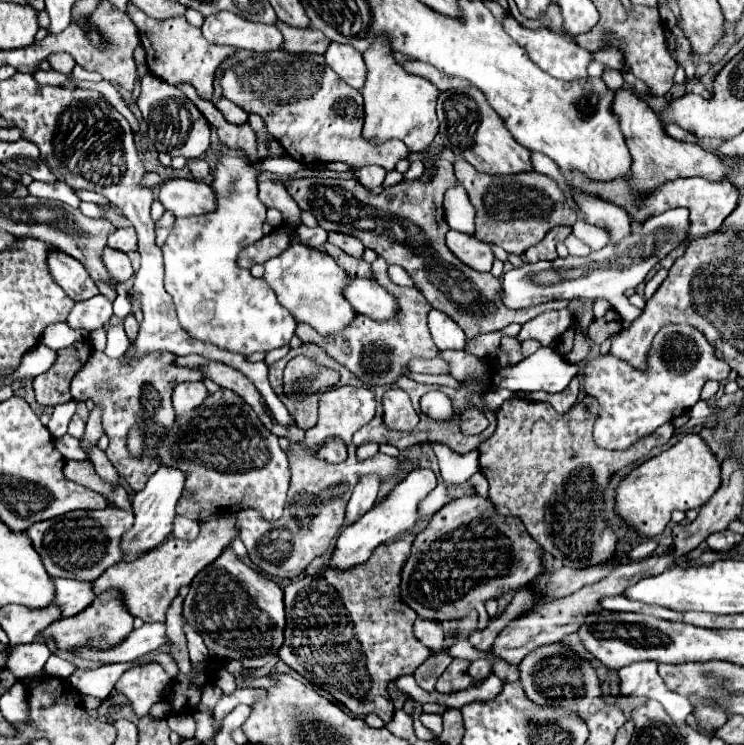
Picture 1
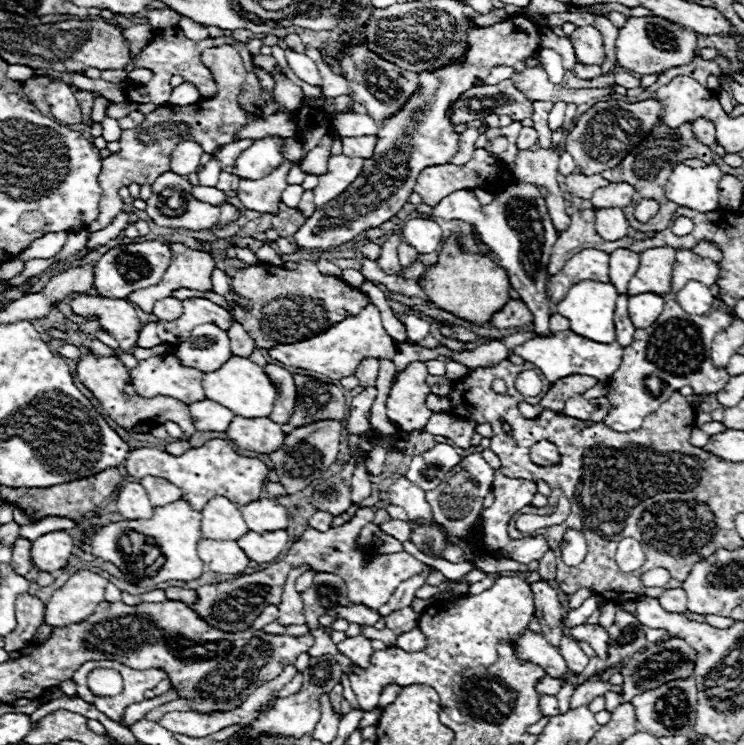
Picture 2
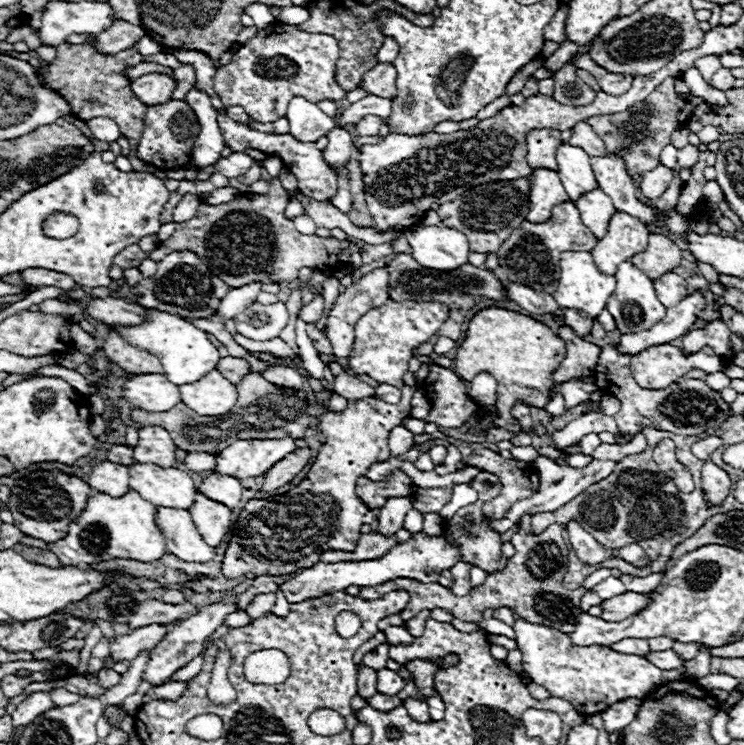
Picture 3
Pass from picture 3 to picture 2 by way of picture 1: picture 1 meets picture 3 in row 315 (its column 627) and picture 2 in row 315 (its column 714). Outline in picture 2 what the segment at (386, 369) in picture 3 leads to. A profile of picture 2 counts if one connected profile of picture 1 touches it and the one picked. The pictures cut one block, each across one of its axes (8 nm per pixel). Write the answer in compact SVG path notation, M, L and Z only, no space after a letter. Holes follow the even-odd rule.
M368 304L358 316L348 316L340 324L328 328L326 332L322 332L322 334L318 334L310 340L296 342L296 344L280 344L276 348L270 348L268 354L274 360L278 360L286 366L314 370L314 372L320 372L328 378L340 380L344 376L354 374L356 368L360 366L360 362L368 356L372 356L372 358L390 358L392 360L394 354L396 354L396 344L392 342L392 338L382 328L380 310L374 304Z

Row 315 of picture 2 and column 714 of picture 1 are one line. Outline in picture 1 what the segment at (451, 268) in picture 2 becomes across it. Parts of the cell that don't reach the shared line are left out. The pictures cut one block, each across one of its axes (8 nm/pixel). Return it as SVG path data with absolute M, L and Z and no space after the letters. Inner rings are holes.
M690 432L666 452L634 468L620 482L616 490L616 510L642 536L656 536L666 528L674 510L686 512L690 508L704 506L722 484L720 472L720 462L714 452L700 434Z

